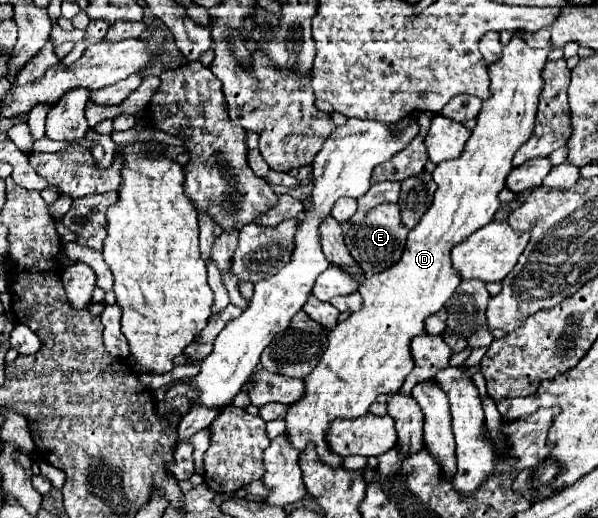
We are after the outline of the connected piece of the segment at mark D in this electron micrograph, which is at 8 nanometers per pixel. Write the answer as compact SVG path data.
M514 32L510 44L504 48L502 60L488 68L492 98L484 100L482 112L476 118L478 124L468 138L464 154L458 160L440 162L434 168L432 178L438 184L434 202L422 220L410 230L400 262L360 284L358 292L364 298L364 306L328 334L328 350L320 358L320 364L304 378L306 394L288 408L284 420L286 436L294 448L304 450L314 442L324 464L330 464L332 468L340 466L342 458L330 452L326 444L328 424L334 418L368 414L376 396L398 392L406 376L412 372L412 338L426 336L426 318L444 308L456 286L462 282L460 274L452 268L452 248L492 222L500 208L498 194L504 190L512 170L512 156L532 136L538 94L544 86L540 72L548 52L550 48L530 48L518 32Z

